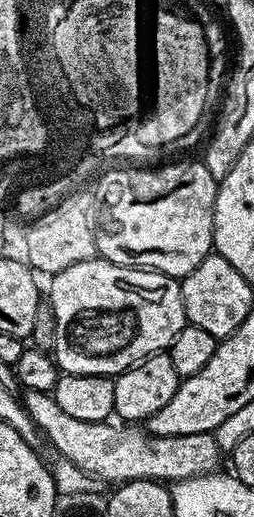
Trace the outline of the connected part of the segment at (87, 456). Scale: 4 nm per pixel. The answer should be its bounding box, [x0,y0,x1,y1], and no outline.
[25,391,223,485]

